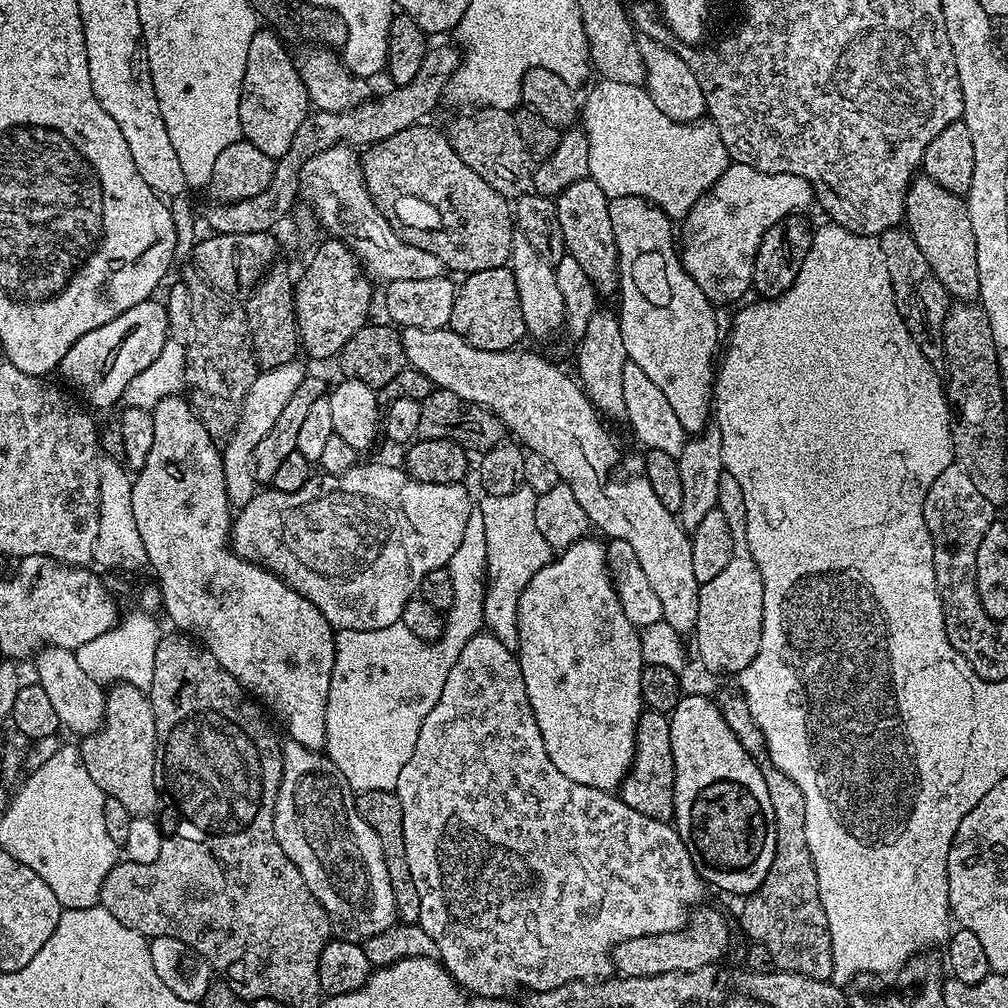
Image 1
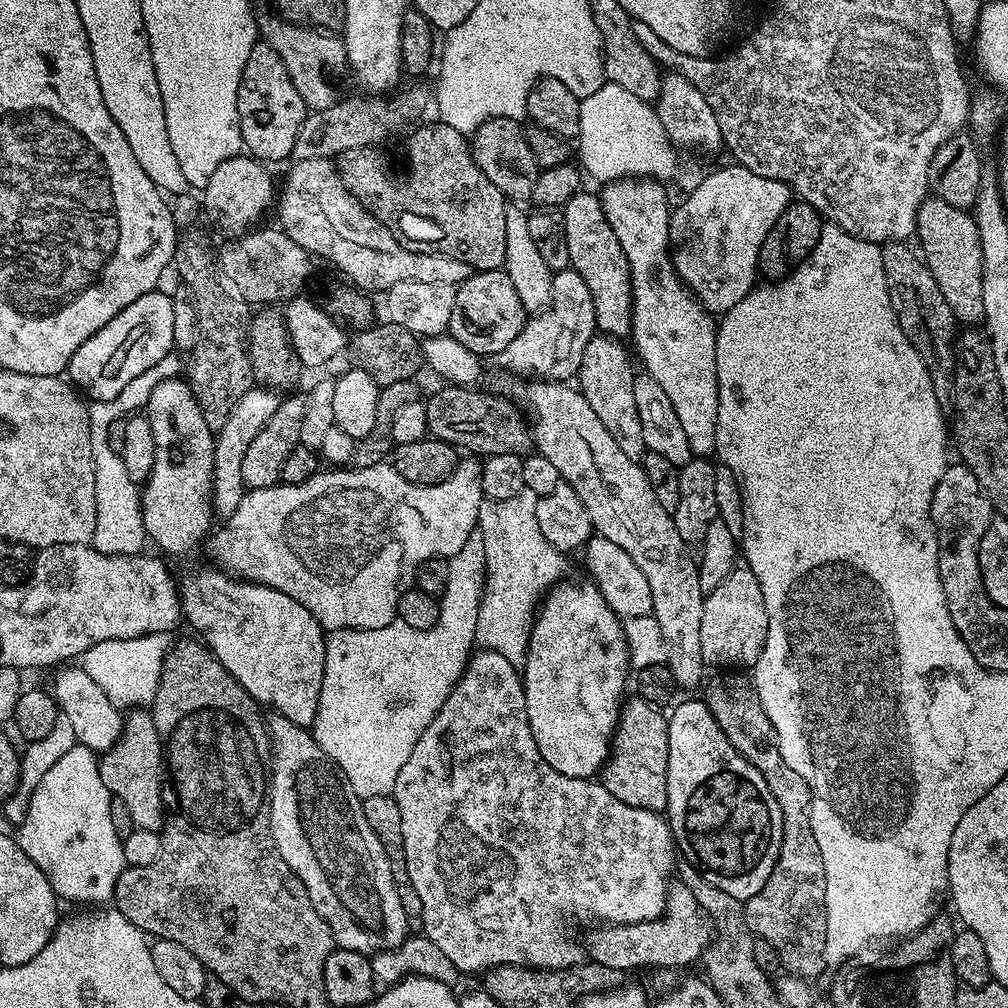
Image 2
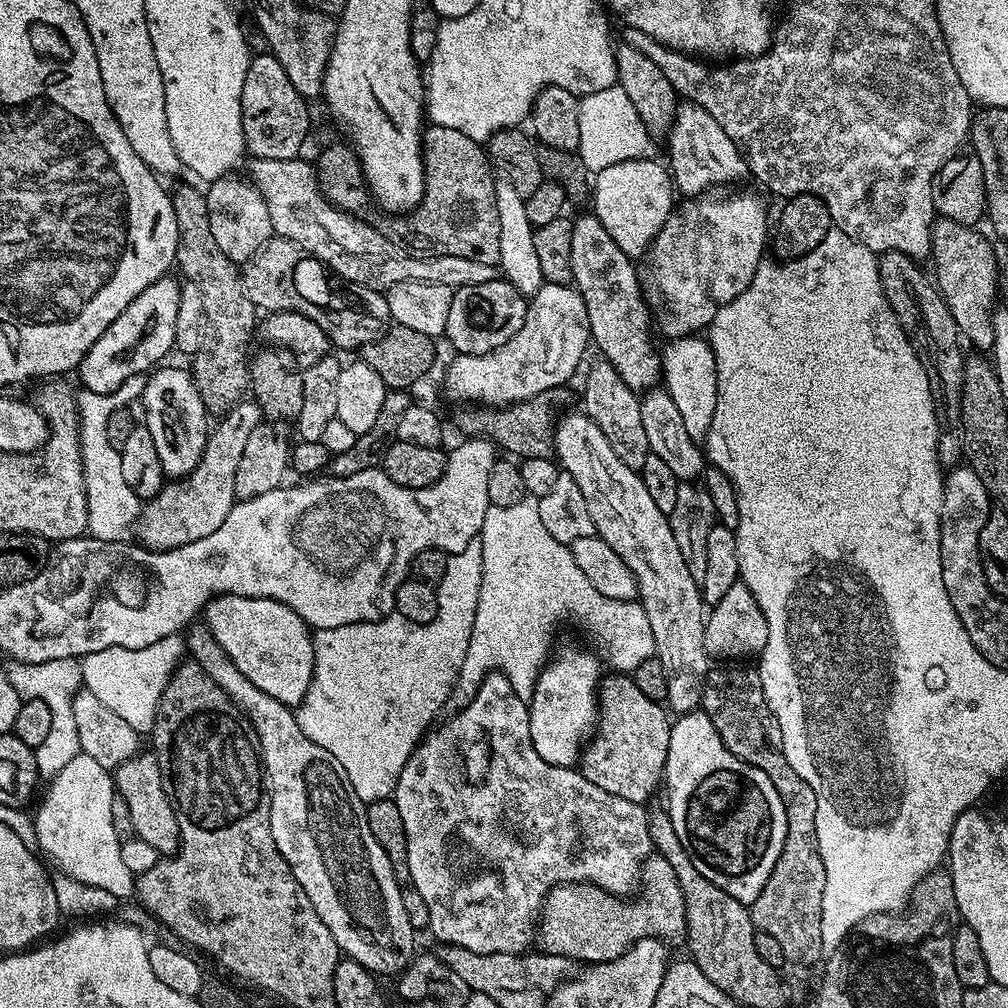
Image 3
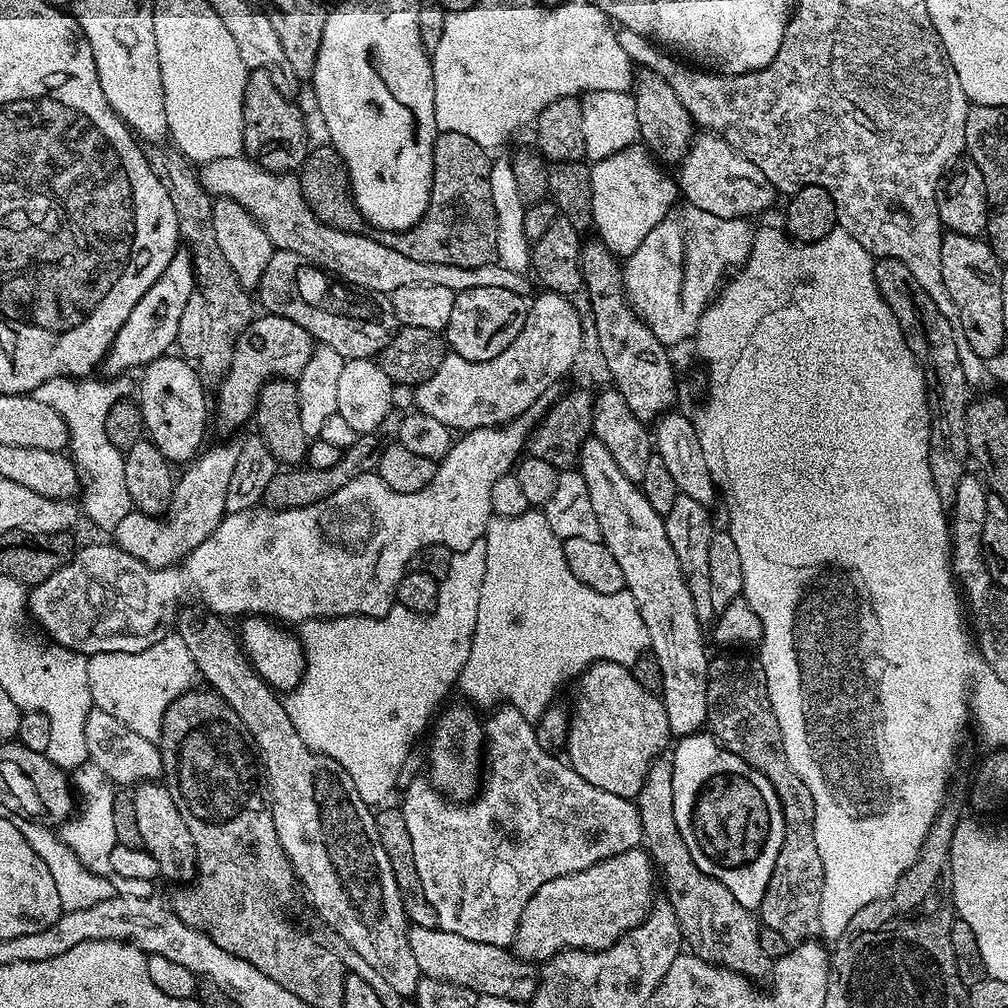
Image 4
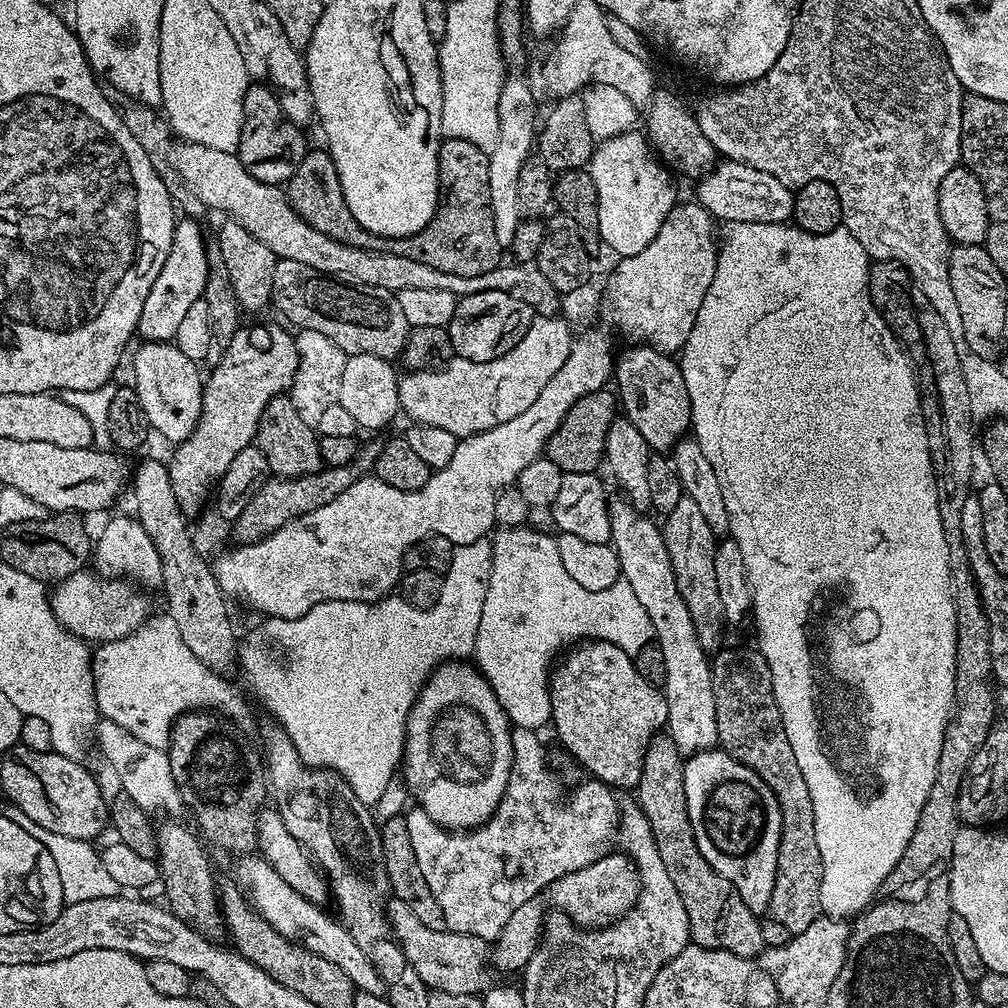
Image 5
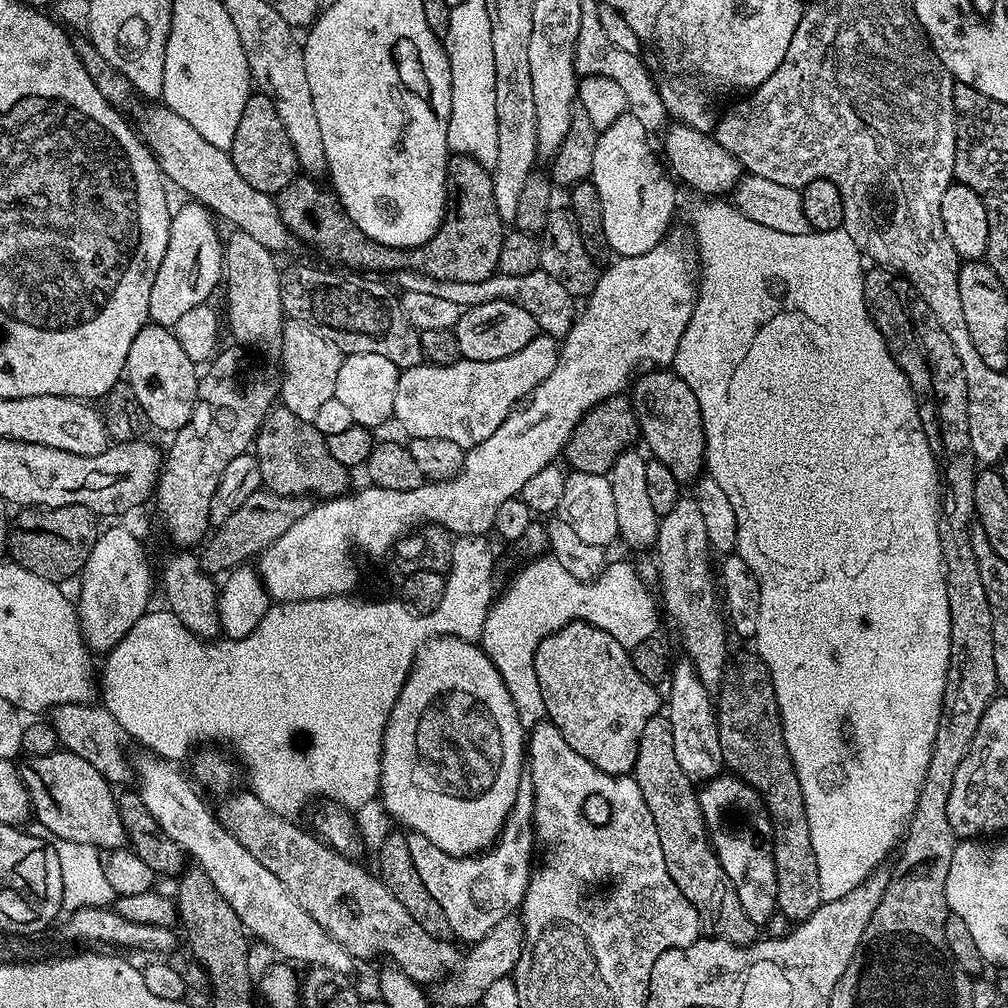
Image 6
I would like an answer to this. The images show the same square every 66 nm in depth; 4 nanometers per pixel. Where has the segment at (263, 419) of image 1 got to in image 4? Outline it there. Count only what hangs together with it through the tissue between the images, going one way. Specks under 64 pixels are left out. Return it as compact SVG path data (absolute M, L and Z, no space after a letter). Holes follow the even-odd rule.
M239 443L216 444L213 448L205 447L199 456L188 466L184 473L179 473L172 489L172 500L168 504L167 512L161 516L148 516L142 511L130 511L114 531L114 543L117 548L126 550L126 554L134 554L134 558L144 560L151 568L166 568L175 566L192 553L214 530L226 515L226 489L230 487L230 474L234 474L234 466L238 466Z

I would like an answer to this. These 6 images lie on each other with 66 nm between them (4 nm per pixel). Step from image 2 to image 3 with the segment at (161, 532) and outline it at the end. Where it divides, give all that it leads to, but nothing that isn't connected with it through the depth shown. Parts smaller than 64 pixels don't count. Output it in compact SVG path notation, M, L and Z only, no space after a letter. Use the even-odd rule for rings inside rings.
M187 367L160 368L156 373L151 373L145 382L143 404L142 424L150 430L150 435L154 438L154 446L158 450L158 459L162 462L165 477L189 476L202 458L202 450L210 431L210 415L203 406L191 371Z

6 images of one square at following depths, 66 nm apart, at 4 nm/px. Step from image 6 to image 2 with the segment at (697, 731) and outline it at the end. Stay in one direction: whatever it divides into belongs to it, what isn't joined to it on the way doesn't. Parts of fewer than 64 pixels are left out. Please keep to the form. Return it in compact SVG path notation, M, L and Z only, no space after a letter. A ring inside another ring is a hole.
M543 378L533 379L525 384L528 385L521 390L519 403L521 405L532 404L530 427L535 451L539 455L550 458L551 464L558 469L561 481L569 484L574 494L582 498L582 506L586 506L586 514L590 514L593 529L599 535L610 538L610 542L622 546L622 550L626 550L626 554L634 558L634 563L642 570L642 574L646 574L646 582L650 582L650 598L654 598L651 615L662 628L662 638L668 647L667 665L674 674L677 689L696 687L699 689L705 679L704 672L706 672L699 638L706 594L698 582L697 561L688 553L691 552L689 545L682 542L682 537L679 536L672 521L672 513L662 510L658 498L654 498L654 490L650 490L650 481L647 480L643 467L631 461L630 458L626 458L626 455L618 450L617 443L606 430L606 426L602 426L598 414L590 410L590 402L586 402L584 393L579 387L568 382Z

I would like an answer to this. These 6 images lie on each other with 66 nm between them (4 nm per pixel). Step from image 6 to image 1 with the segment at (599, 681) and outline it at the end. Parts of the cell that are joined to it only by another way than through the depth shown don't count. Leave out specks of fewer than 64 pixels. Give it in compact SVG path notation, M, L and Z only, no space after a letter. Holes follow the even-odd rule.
M651 710L645 711L636 727L636 753L632 759L632 768L625 774L618 789L620 799L630 806L630 810L638 810L638 814L646 814L646 818L654 818L665 822L674 817L674 750L670 742L671 719L667 715Z

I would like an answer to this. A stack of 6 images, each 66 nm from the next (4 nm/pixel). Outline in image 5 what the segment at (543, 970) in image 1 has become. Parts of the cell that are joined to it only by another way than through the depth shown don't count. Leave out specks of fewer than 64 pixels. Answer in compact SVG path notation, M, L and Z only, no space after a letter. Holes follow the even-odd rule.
M531 728L512 729L512 769L510 770L510 778L508 779L508 788L504 791L504 797L498 802L496 812L488 820L487 826L473 828L471 830L449 830L441 828L439 824L430 818L430 814L426 814L424 809L416 806L413 807L412 813L404 816L406 822L406 830L410 830L410 842L414 846L414 854L418 857L418 867L422 869L422 874L426 878L426 886L430 886L430 894L434 894L434 899L438 901L438 906L442 906L442 918L444 919L445 929L449 932L457 932L458 934L466 934L467 936L477 936L489 942L495 942L500 936L502 926L506 926L506 922L510 922L510 914L514 914L514 910L518 910L518 906L522 906L522 902L530 902L530 898L534 898L547 889L548 885L554 883L555 880L561 880L568 872L577 872L582 870L582 866L590 866L594 861L600 859L604 848L608 843L615 841L618 836L620 827L620 806L618 796L613 789L607 784L601 784L595 778L585 779L585 784L580 784L568 797L563 800L560 797L560 780L554 773L548 769L548 760L544 757L544 748L540 745L540 740L535 731ZM496 828L504 828L504 836ZM604 848L604 849L603 849Z

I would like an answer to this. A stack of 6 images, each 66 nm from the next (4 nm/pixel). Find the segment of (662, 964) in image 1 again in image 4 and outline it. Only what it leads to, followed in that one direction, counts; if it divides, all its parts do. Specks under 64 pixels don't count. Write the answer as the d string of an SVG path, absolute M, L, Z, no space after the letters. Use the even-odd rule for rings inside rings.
M639 847L609 856L608 859L600 860L586 870L550 878L550 882L542 882L542 886L534 890L530 902L526 902L522 910L522 918L518 918L518 930L512 939L515 956L519 960L543 962L563 952L565 948L580 948L583 952L601 952L631 928L638 927L648 915L654 904L652 887L655 886L656 880L658 884L658 876L654 871L651 856L643 847Z

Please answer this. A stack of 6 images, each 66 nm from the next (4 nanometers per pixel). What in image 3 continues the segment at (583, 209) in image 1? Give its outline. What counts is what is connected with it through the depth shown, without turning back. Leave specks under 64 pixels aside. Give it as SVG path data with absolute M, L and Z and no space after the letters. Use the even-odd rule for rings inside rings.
M595 214L575 217L572 220L572 233L570 234L570 270L571 283L582 294L582 302L586 302L586 318L590 318L590 340L600 351L599 355L612 364L618 374L622 374L622 382L626 386L637 390L651 390L662 380L662 352L652 341L652 324L648 318L648 304L644 301L644 292L640 289L640 276L636 273L633 257L627 256L610 238L606 226Z

